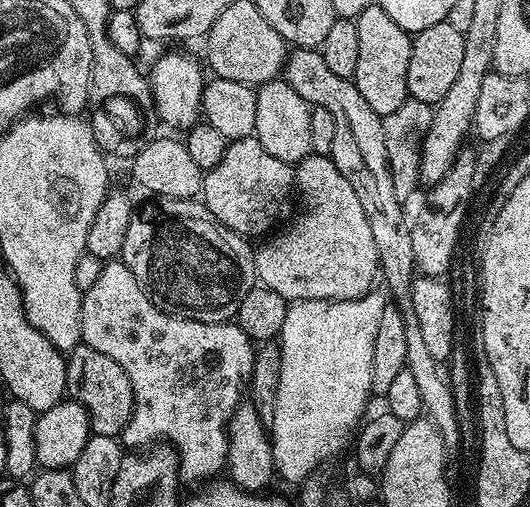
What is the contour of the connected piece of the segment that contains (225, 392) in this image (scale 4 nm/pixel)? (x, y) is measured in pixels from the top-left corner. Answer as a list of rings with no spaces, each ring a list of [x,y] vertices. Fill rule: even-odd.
[[[117,258],[107,261],[101,267],[98,280],[94,282],[94,286],[83,289],[80,297],[80,339],[83,343],[94,346],[94,350],[107,354],[109,358],[114,358],[114,362],[118,362],[118,366],[122,366],[122,370],[128,375],[132,387],[133,402],[132,420],[125,426],[122,433],[122,444],[125,449],[140,450],[153,442],[167,442],[174,449],[176,455],[180,457],[179,473],[185,481],[200,480],[199,482],[204,482],[209,478],[219,477],[225,471],[228,462],[228,423],[231,416],[235,414],[236,408],[242,403],[242,397],[246,392],[246,381],[252,373],[256,356],[253,341],[249,340],[246,333],[235,322],[225,322],[223,324],[198,322],[197,320],[187,320],[181,316],[171,316],[165,312],[159,312],[154,306],[154,302],[150,302],[150,298],[146,298],[142,286],[138,286],[134,274],[130,274],[130,270],[125,266],[124,261]]]

